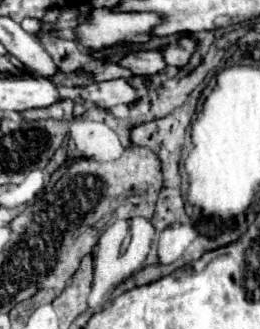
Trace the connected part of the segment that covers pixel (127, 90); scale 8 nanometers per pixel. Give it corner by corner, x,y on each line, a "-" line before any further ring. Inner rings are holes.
119,78
119,80
109,80
109,82
91,82
89,86
81,88
81,98
85,102
91,102
99,108
113,108
117,104
135,104
139,100
135,88

